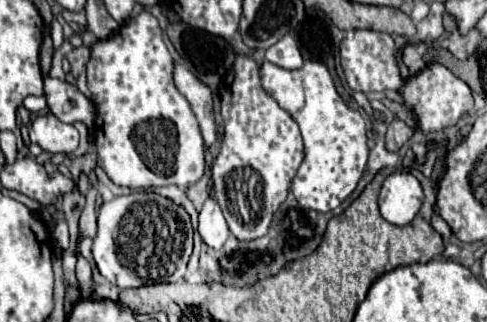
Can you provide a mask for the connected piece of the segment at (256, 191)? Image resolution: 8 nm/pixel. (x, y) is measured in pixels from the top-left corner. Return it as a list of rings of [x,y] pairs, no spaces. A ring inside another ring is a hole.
[[[239,55],[231,73],[233,73],[231,81],[223,81],[219,89],[225,133],[223,133],[221,151],[213,163],[213,185],[215,185],[215,199],[223,209],[229,231],[239,241],[253,241],[267,235],[271,217],[279,209],[279,205],[287,199],[289,185],[299,165],[303,163],[305,151],[303,151],[303,139],[301,139],[297,121],[285,109],[281,109],[273,97],[269,97],[263,91],[257,63],[245,55]]]

